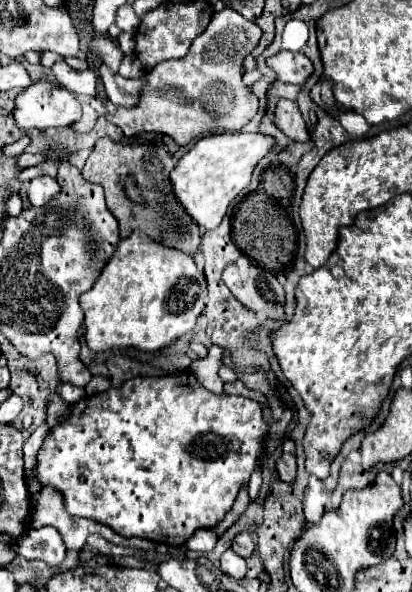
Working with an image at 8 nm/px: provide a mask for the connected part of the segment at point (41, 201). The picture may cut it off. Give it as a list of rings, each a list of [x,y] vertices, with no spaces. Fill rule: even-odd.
[[[36,177],[30,181],[28,185],[28,201],[34,205],[34,207],[42,207],[46,205],[52,197],[56,197],[60,193],[60,185],[54,177]]]

